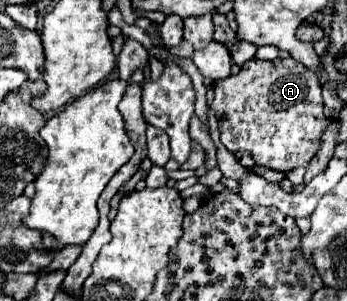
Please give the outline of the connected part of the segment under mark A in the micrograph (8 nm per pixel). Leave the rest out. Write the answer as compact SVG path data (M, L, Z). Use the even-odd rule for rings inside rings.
M252 58L238 74L216 82L210 108L218 120L220 140L230 152L246 150L258 166L278 172L308 166L318 150L320 134L326 128L322 86L316 74L294 58L282 58L278 62Z

